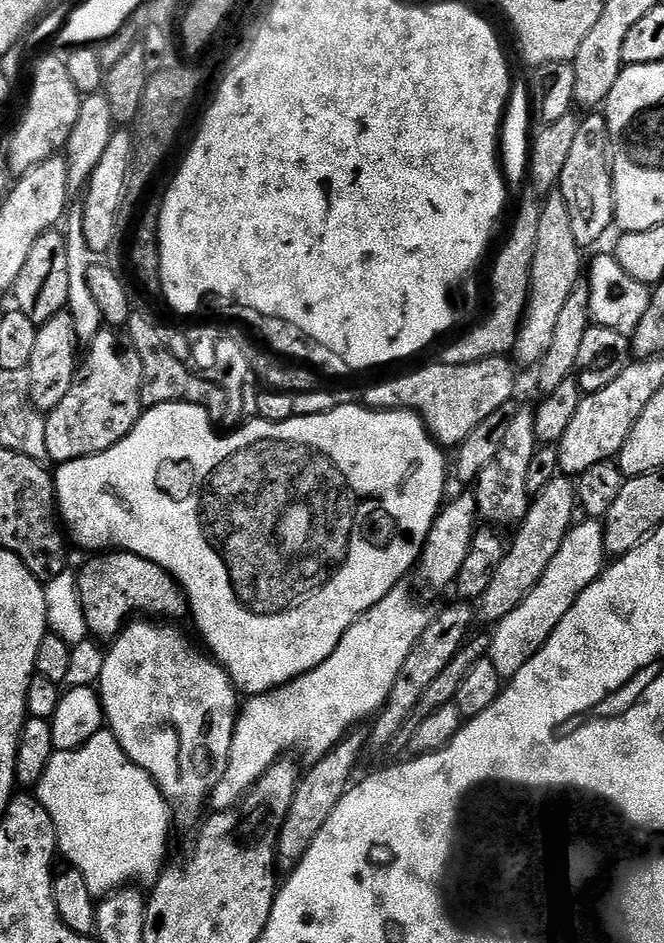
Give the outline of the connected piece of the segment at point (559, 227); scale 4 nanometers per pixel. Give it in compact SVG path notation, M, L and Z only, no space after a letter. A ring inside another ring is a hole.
M553 190L543 197L540 205L538 242L528 287L528 305L524 311L524 321L516 335L514 360L517 365L539 365L546 350L550 350L550 341L554 338L554 326L558 322L560 311L570 299L570 294L574 294L574 286L582 280L586 260L580 255L581 246L574 242L574 230L570 230L570 209L566 206L566 198L562 198L559 190Z

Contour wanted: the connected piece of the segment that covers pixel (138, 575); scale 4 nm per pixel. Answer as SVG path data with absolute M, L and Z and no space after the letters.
M108 550L103 554L92 554L81 568L78 568L76 581L78 582L78 594L82 598L82 611L86 614L86 626L93 637L97 636L105 642L111 641L120 635L120 631L139 612L149 612L149 617L159 618L164 622L180 622L189 615L188 599L182 590L182 586L162 566L150 562L133 552L121 552L119 550Z

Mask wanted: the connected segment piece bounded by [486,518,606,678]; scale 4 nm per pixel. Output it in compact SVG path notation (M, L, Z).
M584 518L573 523L566 538L562 538L562 546L558 546L558 554L546 566L546 574L538 578L538 586L499 620L488 636L488 654L486 659L494 662L498 674L502 678L511 678L538 654L538 650L550 638L554 626L562 622L566 610L574 606L576 599L600 576L606 567L604 551L604 525L599 519Z

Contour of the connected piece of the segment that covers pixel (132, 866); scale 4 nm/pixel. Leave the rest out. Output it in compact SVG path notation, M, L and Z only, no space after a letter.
M107 726L101 728L98 734L94 734L94 738L90 738L85 744L78 746L74 750L66 750L65 752L53 751L46 770L39 782L34 785L34 795L36 799L42 802L42 806L46 806L46 814L50 814L50 818L54 822L56 847L59 855L61 857L64 855L68 859L67 863L79 870L82 878L86 878L86 887L90 890L93 898L103 898L109 896L111 892L116 892L119 888L127 888L135 884L144 890L151 889L161 872L164 871L166 867L166 861L164 861L164 839L172 832L173 805L164 797L160 787L152 780L152 776L146 774L146 770L142 770L142 766L135 764L124 753L118 738L112 733L111 728Z

